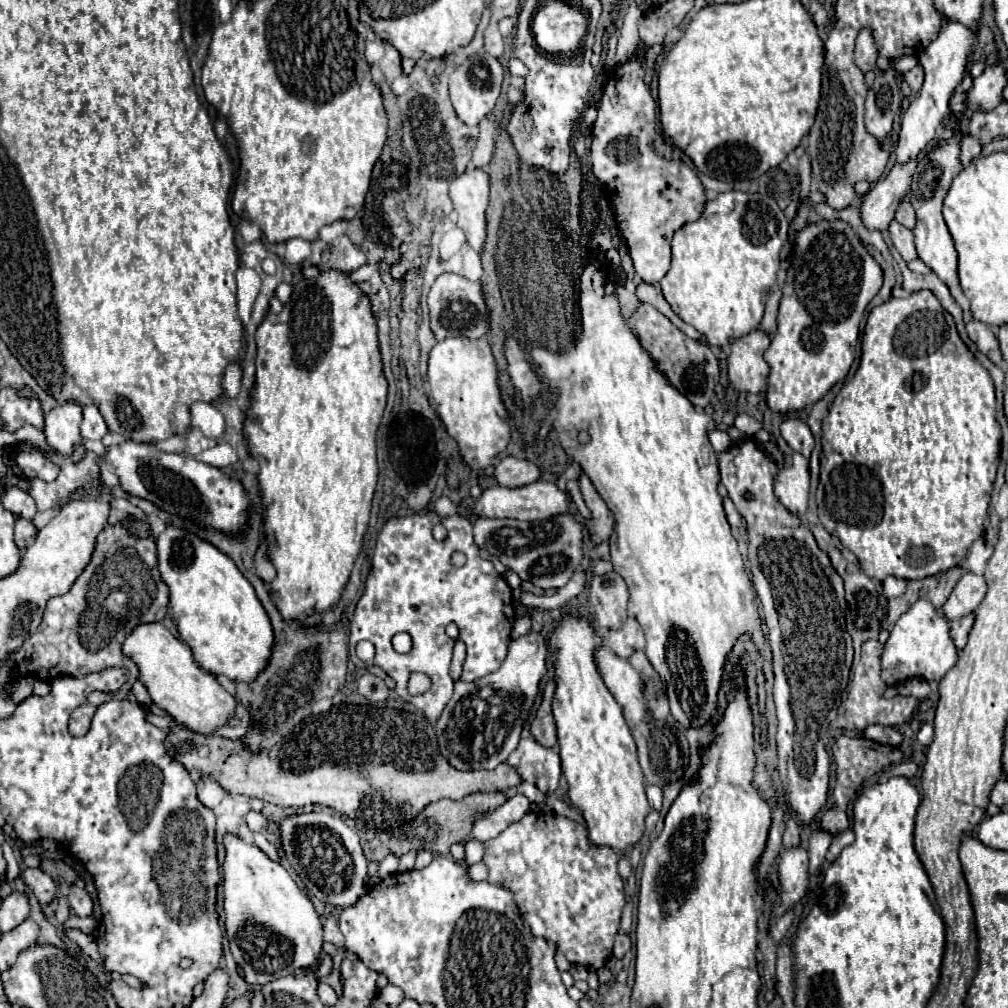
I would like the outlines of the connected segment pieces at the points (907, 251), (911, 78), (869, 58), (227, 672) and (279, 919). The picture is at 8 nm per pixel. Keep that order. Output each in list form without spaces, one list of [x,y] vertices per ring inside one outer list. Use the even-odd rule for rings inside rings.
[[[896,220],[890,224],[890,236],[892,236],[892,242],[896,246],[896,250],[900,252],[900,256],[910,262],[910,260],[916,260],[918,254],[916,254],[916,248],[914,248],[914,234],[904,228],[902,224],[898,224]]]
[[[914,66],[910,72],[904,74],[904,80],[908,82],[908,86],[912,88],[912,94],[918,94],[920,88],[922,88],[922,82],[924,82],[924,72],[922,72],[922,66]]]
[[[868,26],[862,28],[858,38],[856,38],[854,56],[856,56],[856,64],[862,72],[868,72],[868,70],[876,68],[878,50],[876,50],[876,44],[874,44],[874,38],[872,38],[872,30]]]
[[[168,526],[156,538],[156,546],[158,546],[160,574],[170,588],[172,618],[176,620],[182,640],[192,648],[192,654],[196,656],[200,668],[204,668],[208,674],[214,676],[222,674],[232,682],[246,682],[246,684],[254,682],[270,662],[274,648],[274,634],[270,618],[262,608],[260,600],[256,598],[250,582],[240,574],[236,564],[226,554],[216,550],[212,544],[204,544],[194,534],[188,534],[180,528]]]
[[[226,834],[224,840],[224,914],[226,914],[226,936],[230,940],[230,950],[238,966],[244,970],[244,980],[248,984],[266,984],[278,978],[292,974],[298,968],[314,966],[322,952],[322,924],[320,918],[306,894],[296,886],[290,874],[284,870],[282,864],[270,860],[258,846],[246,842],[240,836]]]

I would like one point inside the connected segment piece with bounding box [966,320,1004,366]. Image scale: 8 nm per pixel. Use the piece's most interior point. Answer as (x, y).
(981, 333)

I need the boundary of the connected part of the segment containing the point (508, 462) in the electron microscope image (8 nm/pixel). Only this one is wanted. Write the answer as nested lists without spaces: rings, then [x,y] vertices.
[[[504,458],[496,466],[494,476],[496,476],[496,480],[498,480],[500,486],[518,488],[518,486],[524,486],[524,484],[530,484],[530,482],[540,480],[540,470],[530,460]]]

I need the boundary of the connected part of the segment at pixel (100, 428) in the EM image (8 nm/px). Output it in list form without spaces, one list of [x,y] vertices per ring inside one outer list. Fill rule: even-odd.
[[[84,406],[82,416],[84,416],[84,420],[80,424],[82,438],[86,438],[86,440],[102,440],[108,434],[104,418],[100,416],[96,406]]]

